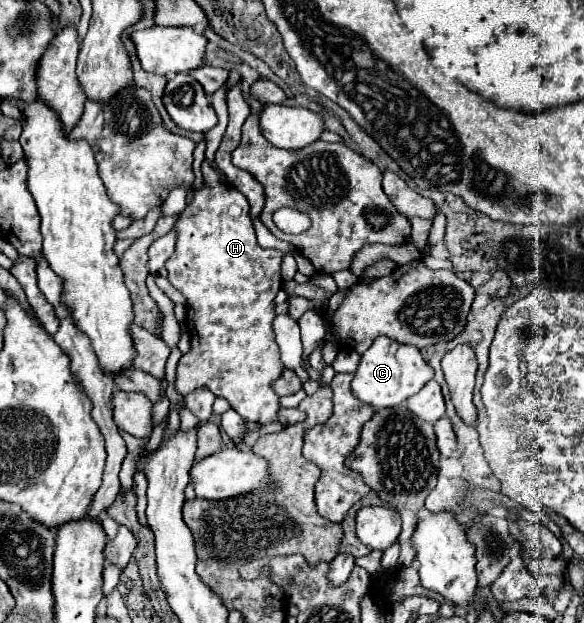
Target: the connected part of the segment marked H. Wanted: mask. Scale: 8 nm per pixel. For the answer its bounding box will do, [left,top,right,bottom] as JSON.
[166,86,284,424]

